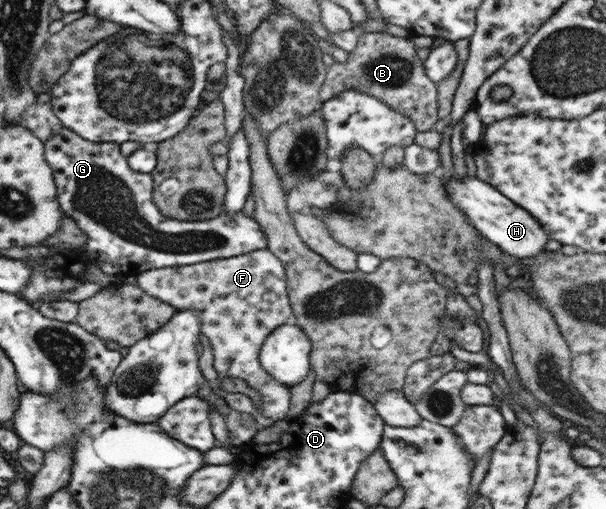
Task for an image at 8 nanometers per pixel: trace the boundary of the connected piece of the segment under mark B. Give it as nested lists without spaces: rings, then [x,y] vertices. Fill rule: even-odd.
[[[385,32],[360,33],[356,49],[349,53],[347,62],[332,64],[321,86],[320,101],[334,98],[350,89],[372,95],[398,113],[408,116],[417,132],[434,130],[438,119],[438,91],[425,72],[410,38],[392,36]]]

